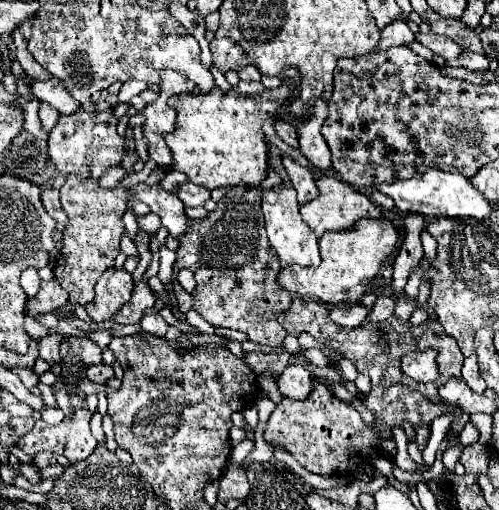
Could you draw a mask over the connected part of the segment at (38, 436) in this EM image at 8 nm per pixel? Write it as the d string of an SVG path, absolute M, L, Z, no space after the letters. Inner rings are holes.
M70 395L70 403L72 403L72 407L74 407L74 419L72 421L64 421L64 423L60 423L60 425L54 425L54 427L50 427L50 425L46 425L46 423L36 423L34 425L34 429L30 431L30 433L26 433L20 441L18 441L18 447L24 451L24 453L28 453L30 457L34 457L36 453L40 453L40 451L52 451L52 453L58 453L58 455L64 455L70 463L76 463L76 461L82 461L82 459L86 459L94 449L96 449L96 445L98 445L98 441L94 439L94 435L92 435L92 431L90 431L90 411L88 411L88 407L80 401L80 397L78 395Z

